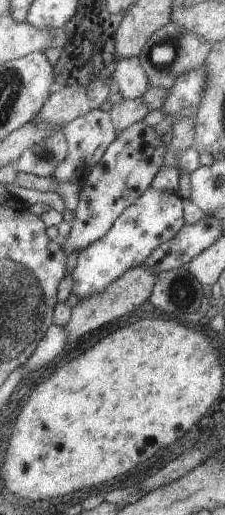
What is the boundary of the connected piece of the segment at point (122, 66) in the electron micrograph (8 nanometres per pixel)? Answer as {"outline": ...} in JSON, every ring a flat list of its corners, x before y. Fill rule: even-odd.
{"outline":[[138,57,116,60,113,81,116,89,125,99,141,99,149,88,148,77]]}

